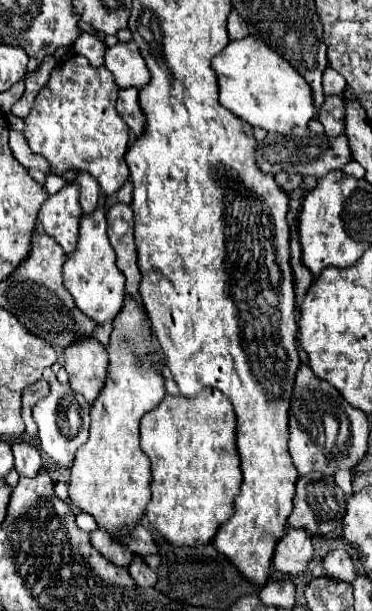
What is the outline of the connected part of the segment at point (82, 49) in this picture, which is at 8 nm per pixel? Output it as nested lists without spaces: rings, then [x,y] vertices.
[[[82,33],[76,39],[76,43],[74,43],[74,51],[78,55],[84,55],[94,67],[100,67],[104,63],[104,51],[106,51],[106,47],[92,33]]]

